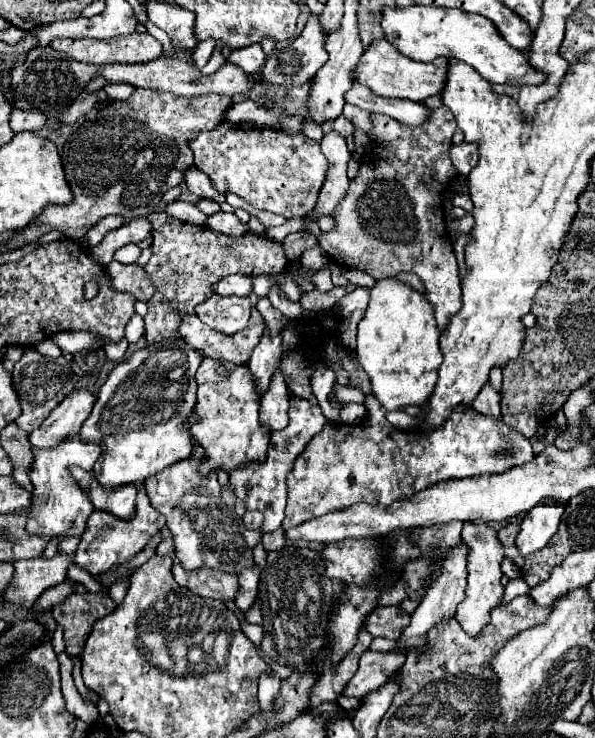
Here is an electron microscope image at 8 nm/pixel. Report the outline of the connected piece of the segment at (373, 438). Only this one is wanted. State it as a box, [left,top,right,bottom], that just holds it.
[283,394,533,528]

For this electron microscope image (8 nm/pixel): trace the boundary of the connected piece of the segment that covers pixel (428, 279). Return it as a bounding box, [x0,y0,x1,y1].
[319,106,461,332]

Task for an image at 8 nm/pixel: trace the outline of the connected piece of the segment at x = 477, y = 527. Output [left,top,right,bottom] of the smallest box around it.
[457,522,505,636]

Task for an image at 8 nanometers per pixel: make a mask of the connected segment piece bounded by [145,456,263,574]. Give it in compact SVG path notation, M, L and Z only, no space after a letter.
M191 456L165 468L163 472L149 476L145 480L145 490L151 506L157 508L167 518L167 528L175 542L175 556L179 558L183 570L193 572L199 568L221 570L229 574L241 574L245 568L253 566L253 548L261 540L261 528L247 530L243 520L231 512L219 492L217 474L199 474L199 464L203 456Z

